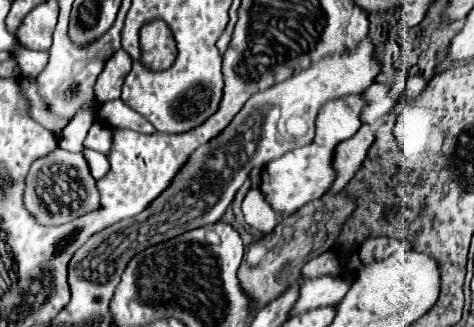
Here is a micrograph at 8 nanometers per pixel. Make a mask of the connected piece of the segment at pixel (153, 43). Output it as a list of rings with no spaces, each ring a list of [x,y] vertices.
[[[152,20],[140,30],[140,64],[150,70],[168,70],[176,60],[176,42],[168,26],[160,20]]]

